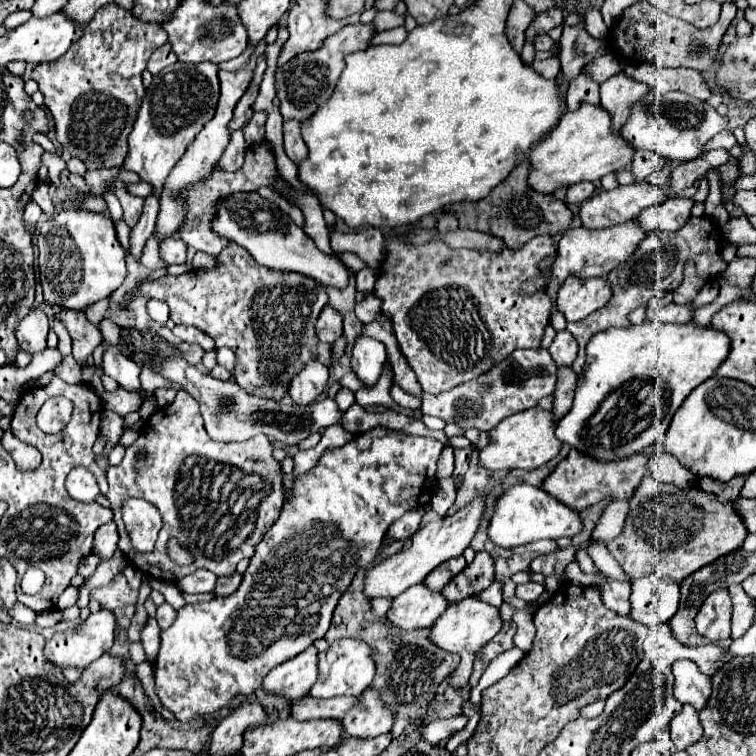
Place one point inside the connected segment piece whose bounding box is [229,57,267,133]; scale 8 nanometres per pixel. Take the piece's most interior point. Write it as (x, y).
(243, 112)

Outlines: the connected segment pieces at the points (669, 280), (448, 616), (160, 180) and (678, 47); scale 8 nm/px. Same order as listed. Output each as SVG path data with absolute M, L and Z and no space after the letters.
M689 219L679 231L669 233L669 231L655 231L655 233L647 233L647 237L641 241L641 245L635 249L635 253L619 267L615 267L609 275L607 281L613 289L613 297L609 299L609 303L605 307L601 307L599 311L591 313L589 317L585 317L583 321L577 323L567 323L567 329L573 333L573 337L579 343L579 355L573 361L571 369L579 375L585 363L585 345L587 341L599 333L605 331L609 327L627 327L631 325L627 315L637 309L637 307L645 307L647 301L655 295L663 295L663 293L671 293L675 291L681 281L683 281L683 265L685 261L691 257L697 265L697 273L703 279L713 279L719 273L723 273L727 269L727 263L721 261L719 255L719 245L721 245L721 231L719 227L711 221L711 219Z
M469 597L459 603L449 603L449 607L439 615L435 625L431 627L429 637L431 637L431 643L437 645L439 649L457 653L457 655L461 655L461 661L473 663L475 655L499 633L499 629L501 629L499 609L483 603L477 597Z
M177 61L151 81L129 137L129 153L121 165L125 171L137 173L141 181L153 187L153 193L145 197L145 209L139 223L131 229L131 255L135 259L139 259L145 241L155 231L155 221L159 215L159 197L163 193L167 175L183 157L187 145L191 145L191 141L195 139L195 133L199 133L199 129L203 129L203 125L211 121L219 99L219 67L215 63L199 63L195 65L195 69L189 67L191 65Z
M723 3L721 5L721 17L711 29L697 29L687 21L659 15L657 9L643 5L629 7L623 17L615 23L613 29L609 29L607 37L607 49L623 59L623 63L655 63L663 67L691 67L691 69L707 69L713 65L719 41L723 33L727 31L729 23L735 19L737 7L735 3Z

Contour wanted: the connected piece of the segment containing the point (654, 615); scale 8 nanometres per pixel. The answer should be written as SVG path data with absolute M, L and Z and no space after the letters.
M669 577L631 581L631 617L643 625L667 623L679 607L679 585Z

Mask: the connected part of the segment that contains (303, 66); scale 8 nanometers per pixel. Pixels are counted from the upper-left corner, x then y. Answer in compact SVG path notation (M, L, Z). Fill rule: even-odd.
M373 23L347 25L339 33L327 37L319 49L305 51L301 55L297 55L295 59L291 59L289 63L285 63L283 67L279 67L275 77L277 77L277 99L281 101L279 111L281 111L283 119L285 121L287 119L297 119L297 121L309 119L319 109L319 105L323 105L331 97L335 83L345 67L343 57L349 53L367 49L371 37L373 37Z

